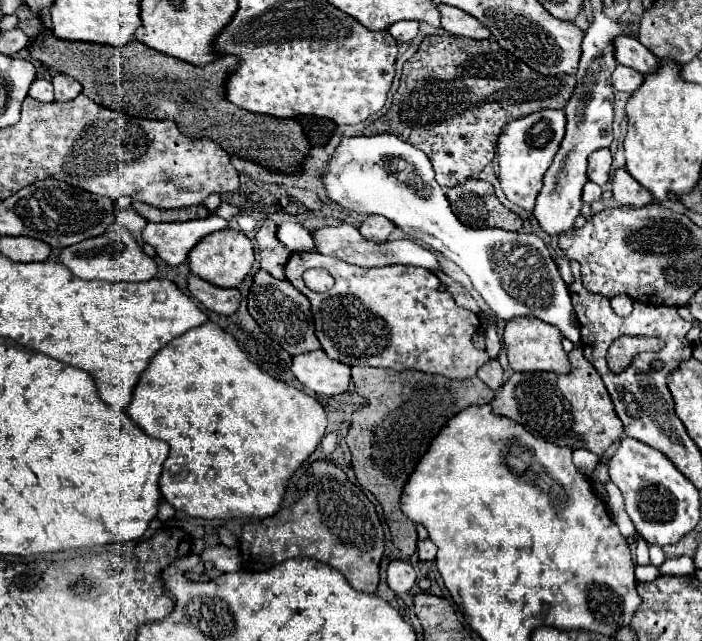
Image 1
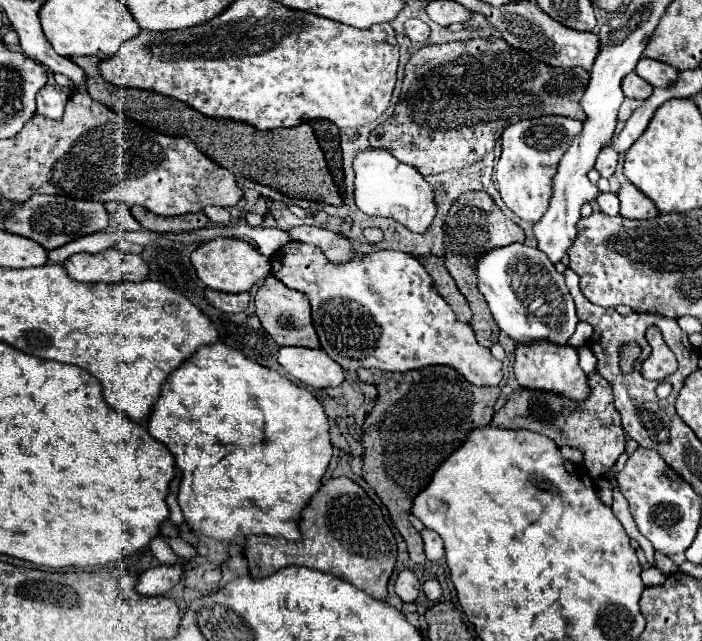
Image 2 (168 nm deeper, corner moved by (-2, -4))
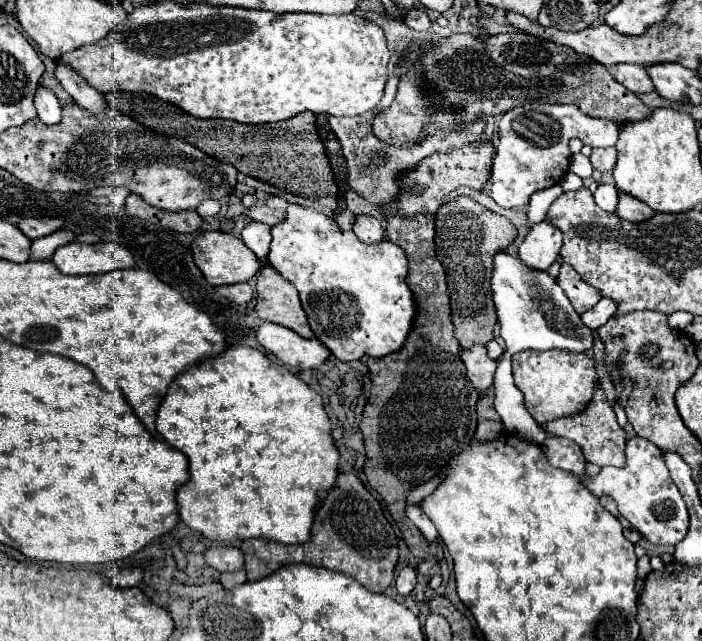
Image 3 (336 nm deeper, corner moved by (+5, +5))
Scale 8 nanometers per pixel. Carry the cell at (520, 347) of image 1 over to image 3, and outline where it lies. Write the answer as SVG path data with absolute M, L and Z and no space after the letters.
M521 351L513 355L515 385L525 397L525 407L531 417L545 425L559 417L581 413L599 385L595 363L585 353L557 353L557 351Z

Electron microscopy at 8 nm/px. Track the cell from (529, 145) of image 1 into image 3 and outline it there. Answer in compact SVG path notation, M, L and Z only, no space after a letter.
M529 103L511 109L499 121L499 145L491 173L491 199L509 209L525 207L535 191L561 183L569 171L571 137L579 137L591 147L611 147L617 143L619 133L621 125L613 125L613 121L599 121L597 117L589 119L589 115L581 113L575 105Z

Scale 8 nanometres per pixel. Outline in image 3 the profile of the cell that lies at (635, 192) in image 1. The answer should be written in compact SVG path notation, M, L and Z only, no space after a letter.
M619 193L619 207L617 207L617 217L633 223L643 223L651 219L655 213L649 209L649 205L641 205L641 201L633 197L625 197L625 193Z

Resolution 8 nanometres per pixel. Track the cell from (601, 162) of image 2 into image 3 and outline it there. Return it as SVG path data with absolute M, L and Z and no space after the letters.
M607 147L607 149L593 149L591 153L591 163L595 169L599 169L601 173L611 171L615 167L617 161L617 151L615 147Z

